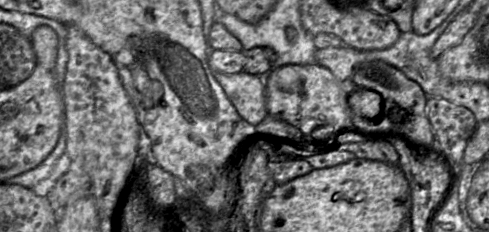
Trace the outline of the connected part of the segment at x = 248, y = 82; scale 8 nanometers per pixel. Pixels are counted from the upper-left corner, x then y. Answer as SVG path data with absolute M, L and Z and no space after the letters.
M245 70L234 74L214 71L215 79L223 88L240 116L253 126L257 126L268 115L265 97L265 76L252 75Z

